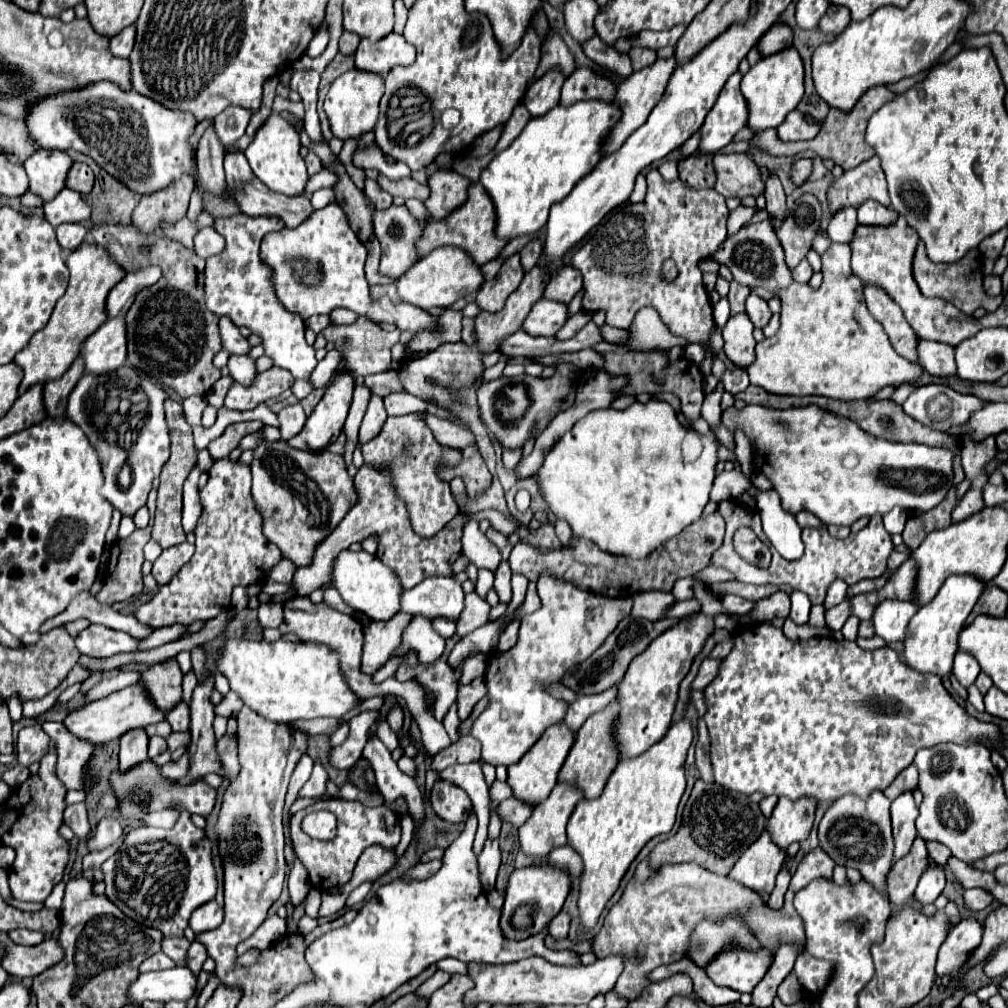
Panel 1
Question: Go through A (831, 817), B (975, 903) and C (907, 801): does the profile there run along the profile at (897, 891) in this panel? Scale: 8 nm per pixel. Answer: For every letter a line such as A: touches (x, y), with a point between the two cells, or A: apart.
A: touches (885, 882)
B: apart
C: touches (908, 850)

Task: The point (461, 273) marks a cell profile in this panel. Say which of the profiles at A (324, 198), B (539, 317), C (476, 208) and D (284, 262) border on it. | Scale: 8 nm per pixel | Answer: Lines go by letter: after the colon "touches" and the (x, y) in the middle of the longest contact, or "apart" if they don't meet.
A: apart
B: apart
C: touches (456, 247)
D: touches (415, 306)

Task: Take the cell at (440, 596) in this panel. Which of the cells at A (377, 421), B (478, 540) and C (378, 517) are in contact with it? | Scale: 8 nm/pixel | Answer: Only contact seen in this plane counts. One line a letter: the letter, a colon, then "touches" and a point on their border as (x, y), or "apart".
A: apart
B: apart
C: touches (427, 577)

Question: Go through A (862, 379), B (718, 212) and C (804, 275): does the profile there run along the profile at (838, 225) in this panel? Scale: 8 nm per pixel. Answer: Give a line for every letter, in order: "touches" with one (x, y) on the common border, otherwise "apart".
A: touches (840, 242)
B: apart
C: apart

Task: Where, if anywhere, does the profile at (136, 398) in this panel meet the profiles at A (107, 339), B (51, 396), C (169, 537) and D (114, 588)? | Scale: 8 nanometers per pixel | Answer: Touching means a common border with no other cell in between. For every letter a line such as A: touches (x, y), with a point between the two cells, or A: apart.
A: touches (103, 373)
B: touches (70, 392)
C: touches (168, 434)
D: touches (147, 496)

